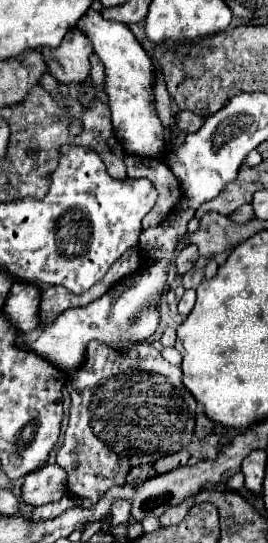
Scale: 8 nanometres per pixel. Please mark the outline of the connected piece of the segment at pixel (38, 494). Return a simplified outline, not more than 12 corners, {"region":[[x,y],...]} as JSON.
{"region":[[47,464],[23,480],[27,506],[65,496],[67,472]]}

